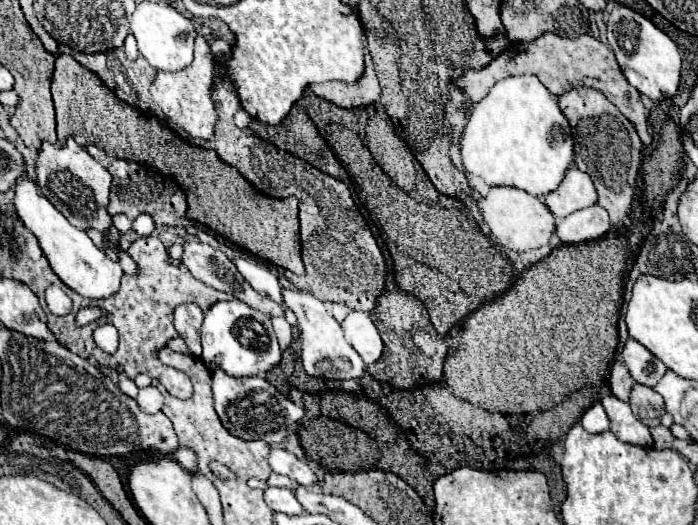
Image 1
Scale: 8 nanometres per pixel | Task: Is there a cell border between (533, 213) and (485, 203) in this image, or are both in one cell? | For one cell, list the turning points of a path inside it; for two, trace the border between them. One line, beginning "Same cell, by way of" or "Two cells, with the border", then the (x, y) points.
Same cell, by way of (509, 207)

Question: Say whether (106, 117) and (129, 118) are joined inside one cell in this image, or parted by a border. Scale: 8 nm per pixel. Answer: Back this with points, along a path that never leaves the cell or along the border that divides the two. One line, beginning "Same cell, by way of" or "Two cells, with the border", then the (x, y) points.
Same cell, by way of (119, 121)

